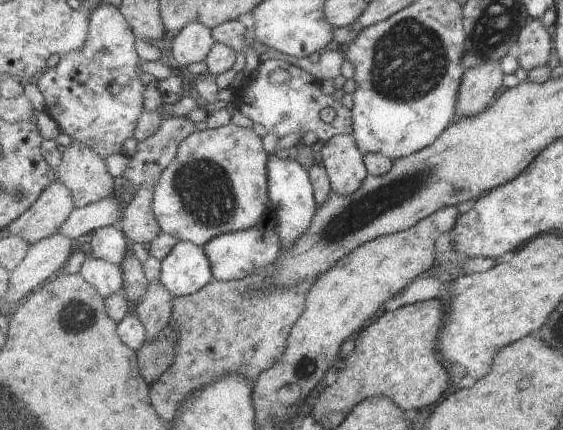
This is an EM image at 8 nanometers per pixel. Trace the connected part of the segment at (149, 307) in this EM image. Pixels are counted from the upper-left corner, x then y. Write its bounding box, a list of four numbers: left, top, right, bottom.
[132,281,177,340]

